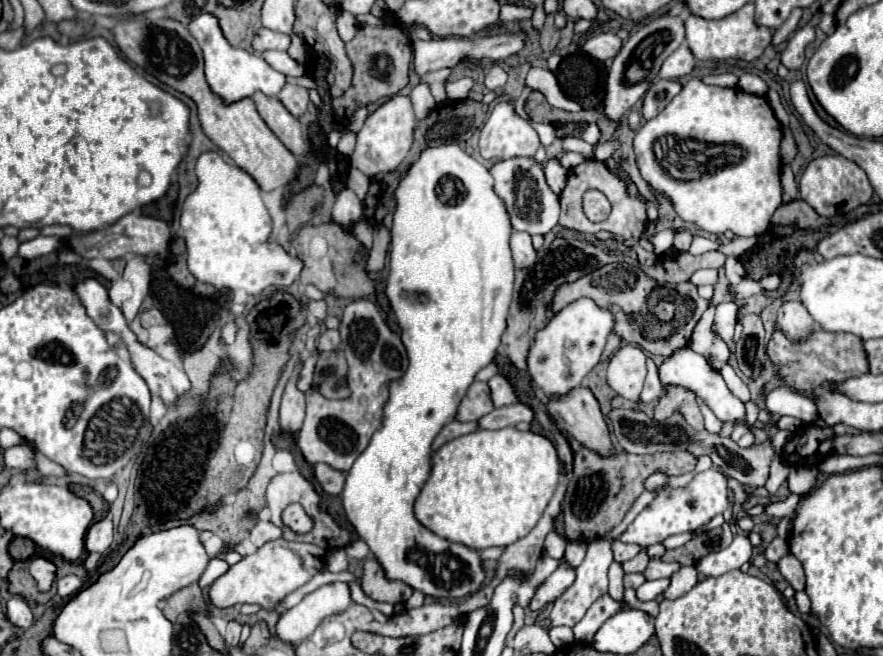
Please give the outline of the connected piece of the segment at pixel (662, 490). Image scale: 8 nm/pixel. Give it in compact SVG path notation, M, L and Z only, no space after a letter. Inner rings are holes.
M707 469L703 473L697 473L689 485L679 487L679 489L667 489L667 481L669 481L669 475L665 471L651 473L645 479L645 489L655 491L657 495L635 517L635 521L623 531L623 535L619 537L623 543L637 543L637 545L661 543L671 535L685 533L685 531L695 531L699 527L707 525L715 515L721 515L729 505L729 501L727 501L727 497L729 497L727 481L715 469Z

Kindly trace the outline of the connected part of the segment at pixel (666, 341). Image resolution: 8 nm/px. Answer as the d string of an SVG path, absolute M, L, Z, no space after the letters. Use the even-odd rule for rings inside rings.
M625 263L605 265L571 285L563 285L553 299L553 309L561 311L565 305L581 297L589 297L599 307L613 311L617 319L615 333L623 343L637 345L643 351L661 357L671 357L677 349L689 345L695 325L699 323L703 311L711 303L697 295L697 287L691 281L679 285L663 285L663 283L659 285L655 279L643 275L641 269L629 267ZM675 315L677 315L677 325L675 325Z

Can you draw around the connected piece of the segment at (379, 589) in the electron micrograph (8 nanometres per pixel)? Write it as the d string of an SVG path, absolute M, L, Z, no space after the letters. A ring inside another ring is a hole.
M373 555L367 557L367 561L365 561L361 587L375 601L387 601L393 605L407 601L413 593L413 589L409 589L409 585L405 585L403 581L389 581L385 577L385 571L381 569L379 561Z

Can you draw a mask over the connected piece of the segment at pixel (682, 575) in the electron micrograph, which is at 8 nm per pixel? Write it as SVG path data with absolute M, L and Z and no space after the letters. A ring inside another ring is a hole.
M679 571L677 575L673 575L671 579L671 587L665 591L665 599L677 599L681 595L685 595L699 579L697 571Z

